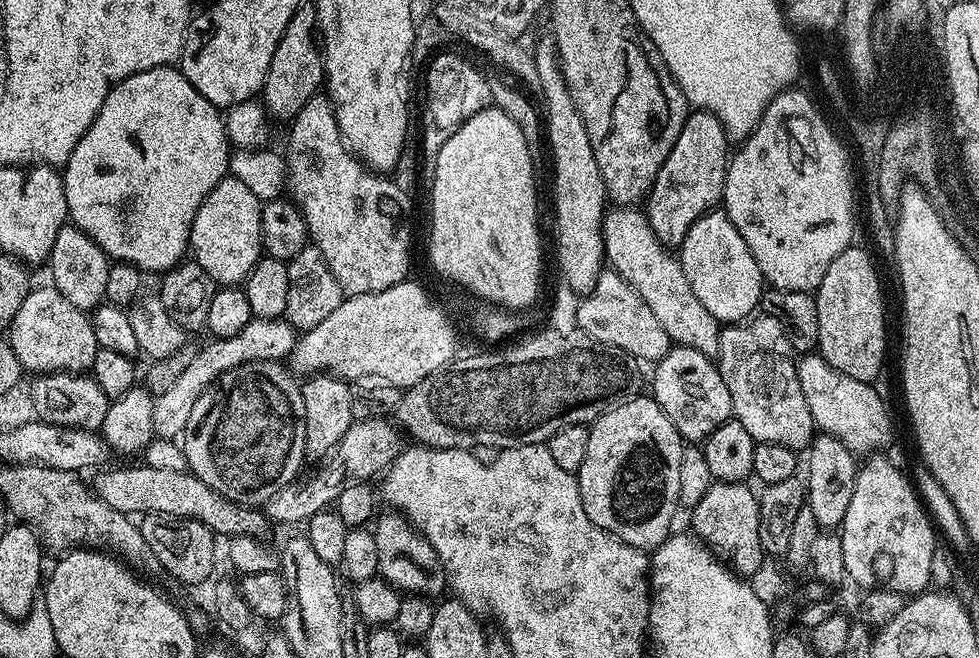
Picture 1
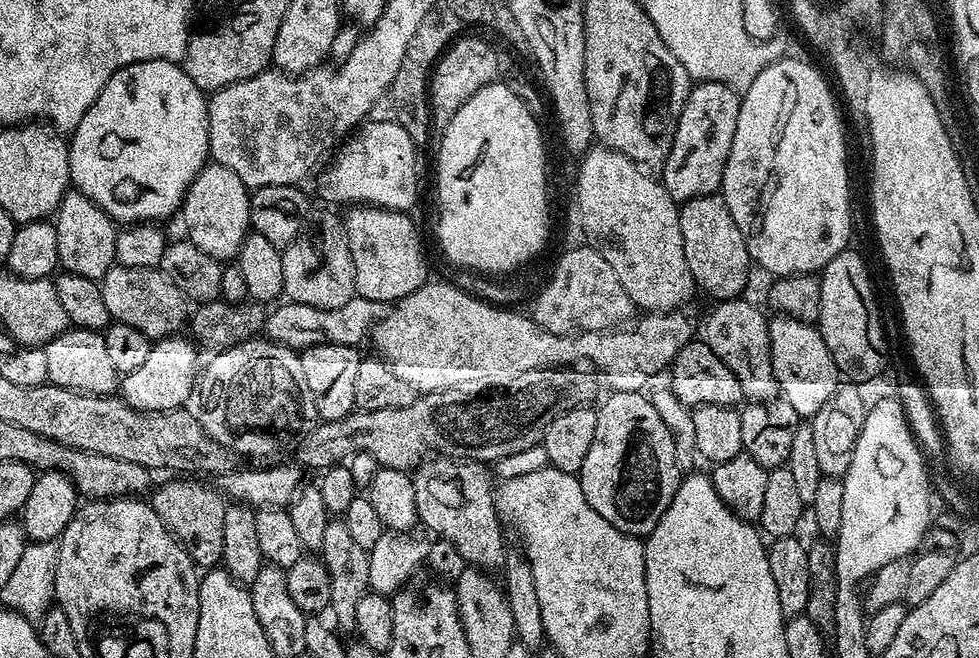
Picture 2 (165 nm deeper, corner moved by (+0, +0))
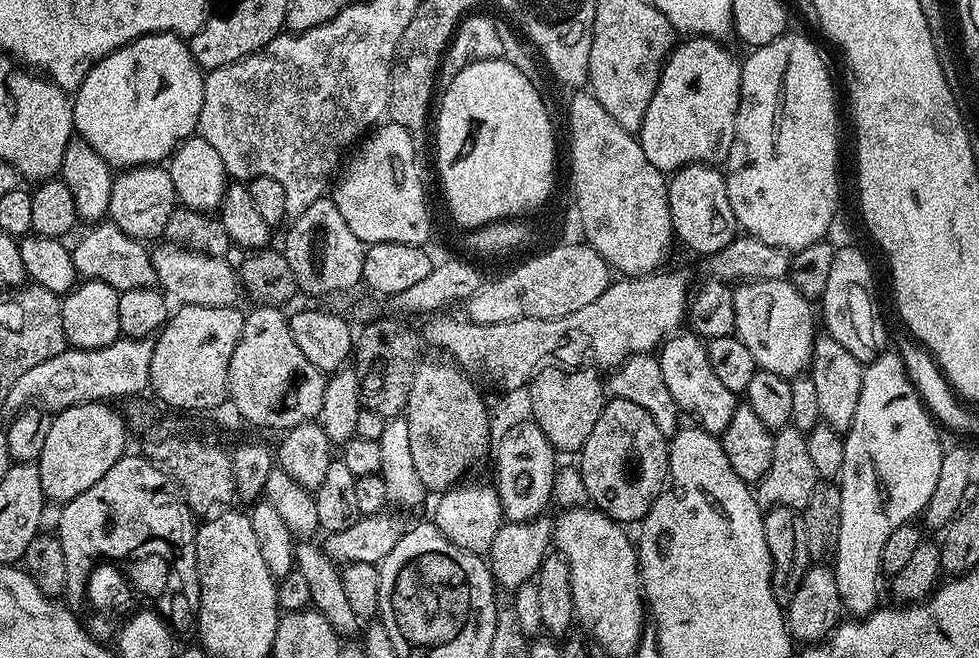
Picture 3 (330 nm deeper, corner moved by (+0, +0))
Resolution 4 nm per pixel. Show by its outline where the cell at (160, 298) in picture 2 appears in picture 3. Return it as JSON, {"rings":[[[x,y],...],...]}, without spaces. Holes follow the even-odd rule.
{"rings":[[[109,220],[91,225],[72,248],[77,273],[83,279],[106,282],[118,292],[153,287],[157,283],[149,249],[139,240],[130,238]]]}

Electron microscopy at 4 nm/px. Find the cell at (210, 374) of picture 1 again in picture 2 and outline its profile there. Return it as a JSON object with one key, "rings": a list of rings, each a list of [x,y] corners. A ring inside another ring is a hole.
{"rings":[[[357,295],[353,296],[350,302],[346,302],[346,306],[337,308],[315,308],[305,304],[280,302],[265,315],[262,332],[267,339],[276,344],[284,344],[287,348],[297,350],[313,348],[319,344],[360,346],[371,333],[373,324],[384,315],[385,311],[385,305],[381,301],[367,300]]]}

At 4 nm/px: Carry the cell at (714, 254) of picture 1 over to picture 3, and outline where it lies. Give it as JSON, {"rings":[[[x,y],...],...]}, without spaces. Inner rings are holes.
{"rings":[[[687,164],[685,168],[671,173],[668,180],[670,218],[675,239],[679,243],[681,240],[690,251],[701,252],[701,257],[704,258],[730,246],[730,242],[738,234],[724,178],[725,173],[719,167],[711,164]]]}

